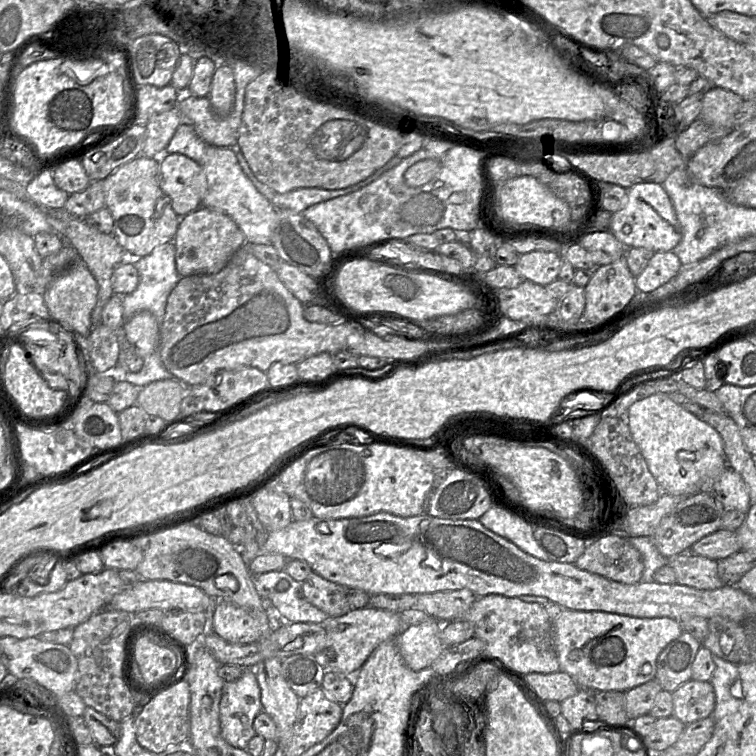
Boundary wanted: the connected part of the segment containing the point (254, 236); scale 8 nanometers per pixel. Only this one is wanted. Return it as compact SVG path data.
M207 145L198 163L202 166L207 179L202 206L228 215L242 231L246 242L272 244L272 234L276 227L276 208L258 192L244 174L236 158L235 149Z

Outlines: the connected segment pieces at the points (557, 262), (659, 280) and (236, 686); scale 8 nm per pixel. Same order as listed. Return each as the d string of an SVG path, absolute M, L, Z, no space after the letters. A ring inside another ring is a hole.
M532 251L519 255L514 268L523 281L545 287L558 279L562 264L561 253Z
M672 251L655 252L645 270L637 277L636 288L650 293L671 281L682 268L680 259Z
M245 668L244 674L236 681L225 682L219 704L221 735L230 745L247 751L249 741L257 735L254 719L263 711L261 690L254 668Z

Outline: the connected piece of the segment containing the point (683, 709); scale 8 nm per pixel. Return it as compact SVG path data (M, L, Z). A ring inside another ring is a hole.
M694 679L672 692L673 716L685 725L712 716L716 705L715 690L710 681Z

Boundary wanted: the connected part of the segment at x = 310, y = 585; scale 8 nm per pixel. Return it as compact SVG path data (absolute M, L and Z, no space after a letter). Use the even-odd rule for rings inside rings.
M312 572L302 582L303 596L329 617L342 616L353 609L348 601L346 589L352 588L331 582L316 572Z

